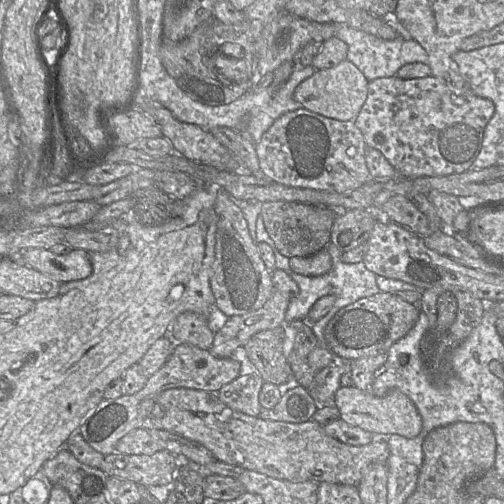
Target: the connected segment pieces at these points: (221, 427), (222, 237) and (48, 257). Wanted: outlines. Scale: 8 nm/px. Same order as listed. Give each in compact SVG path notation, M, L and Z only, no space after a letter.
M170 388L145 398L140 403L143 416L142 428L161 429L177 433L207 448L216 460L236 465L243 469L256 471L266 476L304 482L308 480L335 484L358 485L365 469L376 462L387 464L389 445L387 436L374 436L372 442L361 446L352 446L328 436L322 425L310 419L301 423L272 421L250 416L236 411L212 397L210 392L190 388Z
M219 189L214 210L217 215L213 261L210 266L210 286L215 307L227 317L243 315L260 309L272 295L275 287L271 270L262 260L250 235L243 211L228 193Z
M31 248L20 254L20 261L60 283L87 278L92 272L89 253L83 249L56 254L49 249Z

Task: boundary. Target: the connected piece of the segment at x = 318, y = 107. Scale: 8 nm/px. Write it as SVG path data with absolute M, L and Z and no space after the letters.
M345 59L334 67L316 70L296 87L293 96L303 108L312 112L340 121L354 121L366 101L368 84L363 73Z

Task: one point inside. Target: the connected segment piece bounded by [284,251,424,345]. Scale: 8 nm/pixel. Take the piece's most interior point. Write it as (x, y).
(348, 282)

